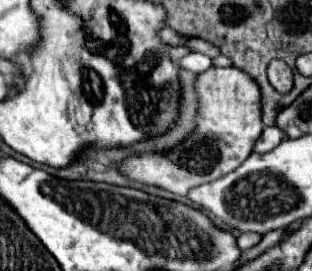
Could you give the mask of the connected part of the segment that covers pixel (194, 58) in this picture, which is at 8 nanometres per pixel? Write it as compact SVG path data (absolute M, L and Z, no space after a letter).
M193 52L193 54L185 56L185 58L181 58L179 60L179 66L181 68L187 68L187 70L193 70L193 72L203 72L203 70L209 70L213 66L213 62L211 62L209 56Z

